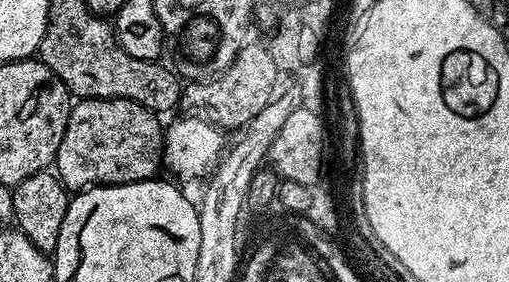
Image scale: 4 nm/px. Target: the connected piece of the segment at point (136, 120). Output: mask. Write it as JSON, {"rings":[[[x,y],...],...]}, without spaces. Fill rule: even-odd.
{"rings":[[[83,98],[72,103],[55,173],[70,192],[90,186],[118,186],[157,178],[163,166],[163,122],[156,113],[126,98]]]}

